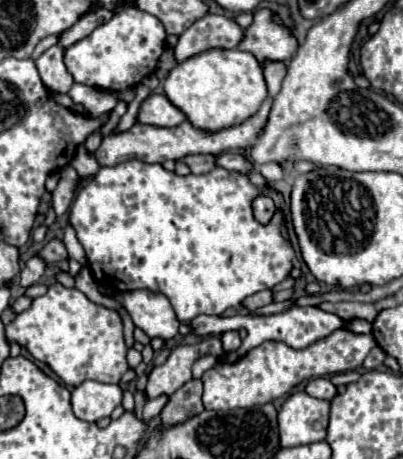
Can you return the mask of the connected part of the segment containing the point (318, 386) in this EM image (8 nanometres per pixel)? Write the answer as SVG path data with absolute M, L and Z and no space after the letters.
M317 377L317 379L311 379L307 383L305 393L309 393L311 397L317 397L317 399L329 399L331 401L337 395L337 389L329 381L329 377Z

